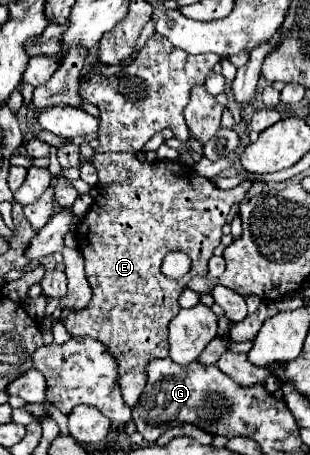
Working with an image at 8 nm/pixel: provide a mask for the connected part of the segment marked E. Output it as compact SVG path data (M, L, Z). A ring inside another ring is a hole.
M97 154L93 164L99 172L101 184L111 184L105 192L101 192L89 212L79 220L75 238L79 244L79 252L85 258L85 274L87 282L93 290L91 302L81 310L71 310L63 320L67 332L77 336L89 336L101 342L107 352L117 358L117 382L121 386L121 394L127 406L135 406L139 394L145 388L147 374L145 366L153 358L169 356L167 342L167 326L181 310L177 304L179 294L187 288L187 282L193 276L207 276L207 264L213 256L213 250L221 242L221 228L227 220L227 214L233 202L241 202L251 188L251 182L243 182L231 190L217 188L211 180L199 176L193 168L181 162L147 162L139 160L135 154ZM179 250L191 258L191 272L179 280L169 280L161 274L161 262L165 254Z

